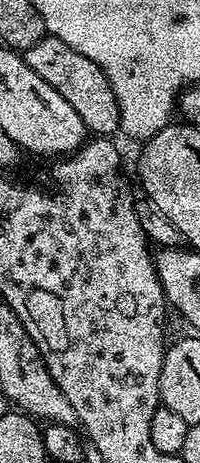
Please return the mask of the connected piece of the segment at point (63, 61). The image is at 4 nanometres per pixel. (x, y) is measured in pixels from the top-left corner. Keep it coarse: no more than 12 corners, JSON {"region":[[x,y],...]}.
{"region":[[45,35],[27,66],[71,102],[86,129],[121,127],[107,74],[67,42]]}

